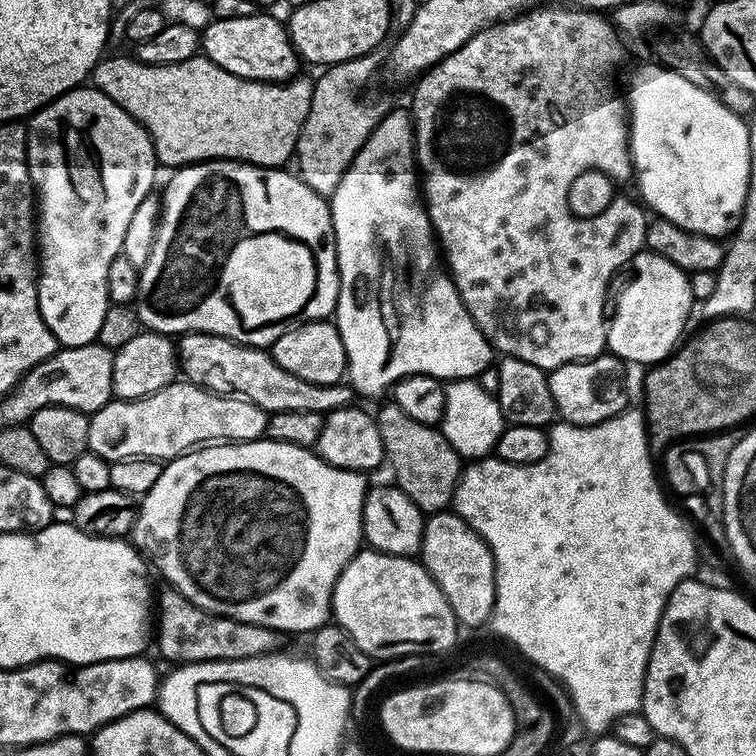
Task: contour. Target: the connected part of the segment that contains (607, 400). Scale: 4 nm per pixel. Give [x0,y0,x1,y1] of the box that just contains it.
[548,354,630,426]

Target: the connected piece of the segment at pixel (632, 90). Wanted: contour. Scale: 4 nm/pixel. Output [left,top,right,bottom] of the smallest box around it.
[626,63,750,238]

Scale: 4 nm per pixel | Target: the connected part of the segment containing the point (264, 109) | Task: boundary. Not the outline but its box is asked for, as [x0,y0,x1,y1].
[90,54,313,168]

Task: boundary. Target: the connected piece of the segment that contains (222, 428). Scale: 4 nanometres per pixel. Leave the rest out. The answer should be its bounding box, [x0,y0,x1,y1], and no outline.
[88,382,269,462]

